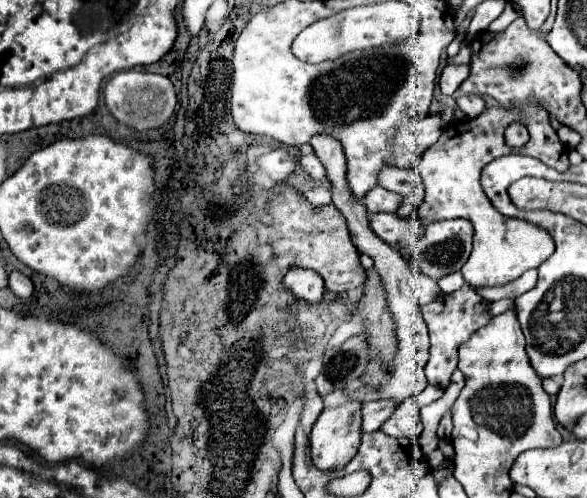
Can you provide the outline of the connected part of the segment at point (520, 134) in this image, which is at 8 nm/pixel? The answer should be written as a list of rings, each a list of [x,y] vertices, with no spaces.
[[[513,122],[505,130],[505,140],[507,140],[509,146],[521,146],[521,144],[525,144],[529,140],[527,126],[523,122]]]

